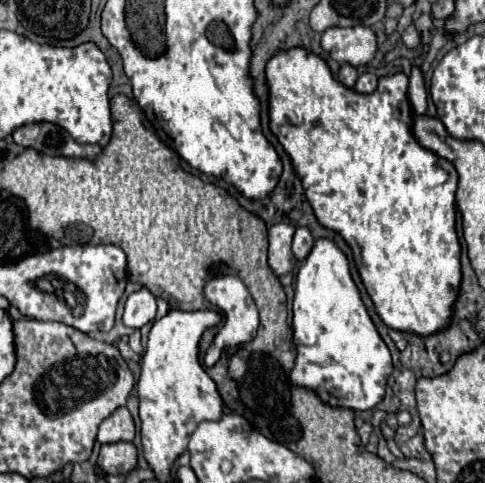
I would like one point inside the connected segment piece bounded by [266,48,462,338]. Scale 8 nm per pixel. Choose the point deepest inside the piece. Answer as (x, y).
(392, 200)

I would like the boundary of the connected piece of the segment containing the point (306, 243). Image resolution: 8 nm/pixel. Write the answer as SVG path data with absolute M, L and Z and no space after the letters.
M296 228L296 234L294 234L294 242L292 242L292 254L296 256L296 260L304 260L310 250L314 246L314 238L310 234L308 228Z

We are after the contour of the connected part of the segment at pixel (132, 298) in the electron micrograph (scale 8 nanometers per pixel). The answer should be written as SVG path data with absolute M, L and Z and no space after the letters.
M148 290L132 292L124 304L124 316L122 322L128 328L140 330L144 324L152 322L156 316L156 298Z

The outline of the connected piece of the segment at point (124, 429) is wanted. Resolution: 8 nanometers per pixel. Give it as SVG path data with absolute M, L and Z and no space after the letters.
M126 406L116 408L106 420L100 424L100 444L110 444L110 442L132 442L134 438L134 420L128 412Z

